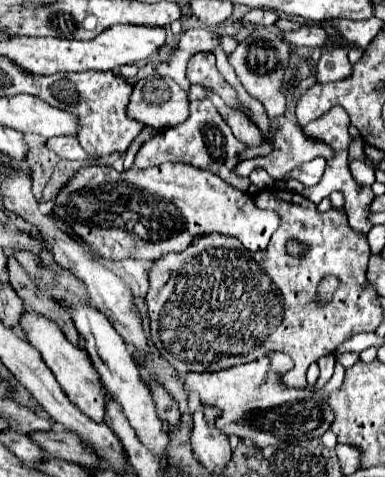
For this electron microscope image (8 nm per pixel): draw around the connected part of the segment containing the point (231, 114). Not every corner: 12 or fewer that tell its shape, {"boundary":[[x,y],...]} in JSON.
{"boundary":[[205,89],[233,135],[245,147],[261,147],[261,129],[215,91]]}

